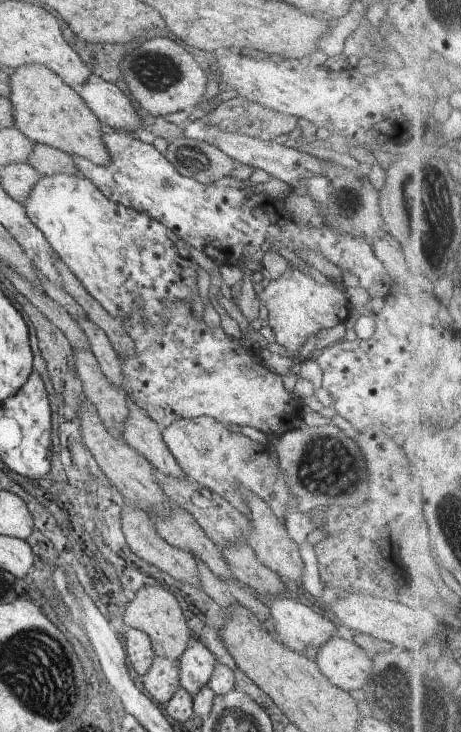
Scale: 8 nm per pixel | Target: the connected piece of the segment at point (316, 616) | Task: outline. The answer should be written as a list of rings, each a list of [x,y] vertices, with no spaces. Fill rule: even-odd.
[[[283,596],[265,600],[275,623],[276,639],[292,652],[324,646],[336,634],[338,624],[334,618],[324,618],[310,600]]]

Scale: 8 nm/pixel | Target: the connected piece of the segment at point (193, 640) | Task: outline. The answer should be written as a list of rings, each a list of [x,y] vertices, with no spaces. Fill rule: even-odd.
[[[195,636],[190,638],[186,650],[178,660],[180,662],[180,687],[192,695],[208,684],[217,664],[214,654]]]

